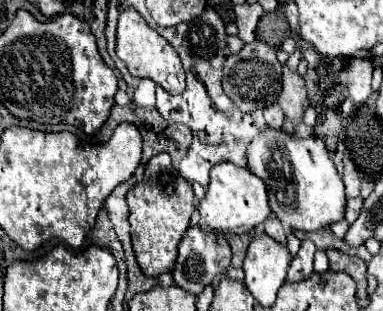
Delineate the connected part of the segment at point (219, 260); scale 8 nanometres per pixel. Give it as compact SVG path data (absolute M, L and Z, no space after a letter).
M190 227L178 245L178 259L170 273L172 273L174 283L180 285L180 289L200 295L204 287L208 287L216 275L226 273L226 269L230 267L230 259L232 259L232 251L224 235L214 233L214 231L204 233L200 227Z

